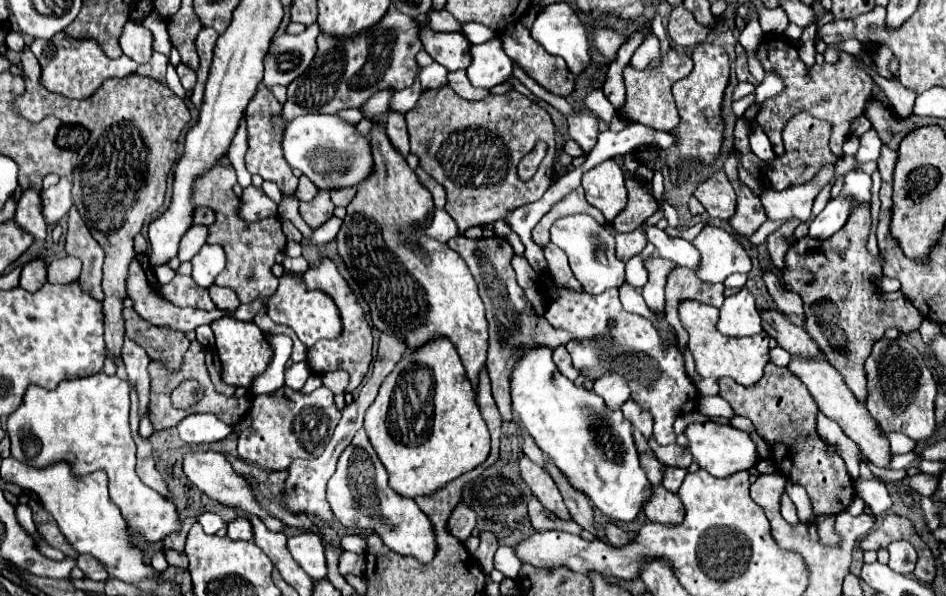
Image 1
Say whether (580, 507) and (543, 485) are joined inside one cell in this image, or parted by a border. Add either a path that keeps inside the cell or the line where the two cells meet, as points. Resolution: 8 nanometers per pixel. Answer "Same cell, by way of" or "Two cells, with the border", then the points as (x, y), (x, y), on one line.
Two cells, with the border (544, 468), (550, 474), (550, 477), (553, 477), (554, 483), (558, 486), (571, 520)

